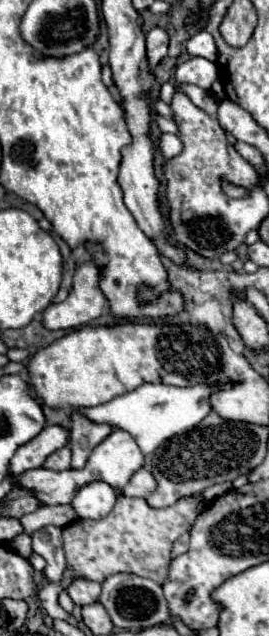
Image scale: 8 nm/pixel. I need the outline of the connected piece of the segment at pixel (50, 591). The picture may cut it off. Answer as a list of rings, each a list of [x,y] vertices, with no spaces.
[[[119,494],[117,504],[109,512],[109,516],[101,520],[77,520],[75,524],[65,526],[63,548],[67,558],[67,570],[59,584],[51,584],[43,578],[43,588],[37,594],[41,600],[41,608],[51,618],[61,618],[61,606],[57,604],[57,594],[61,592],[61,588],[67,588],[73,576],[103,582],[107,576],[115,572],[133,572],[137,576],[163,584],[169,574],[173,542],[191,530],[193,522],[199,516],[201,506],[203,500],[195,496],[187,496],[183,500],[177,500],[173,506],[157,510],[147,506],[143,498],[127,498]]]

